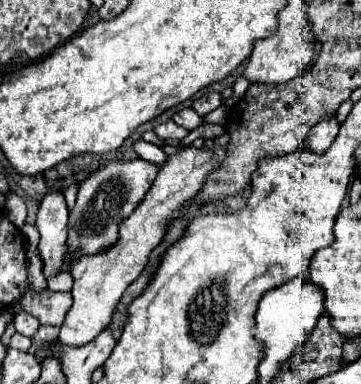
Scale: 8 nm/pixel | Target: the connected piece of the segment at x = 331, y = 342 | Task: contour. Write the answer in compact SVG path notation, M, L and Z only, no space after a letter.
M324 313L318 319L318 325L314 327L310 341L304 345L304 349L314 349L314 351L324 351L324 353L332 353L334 355L342 355L342 345L344 345L344 337L334 331L332 327L332 317L328 313Z

